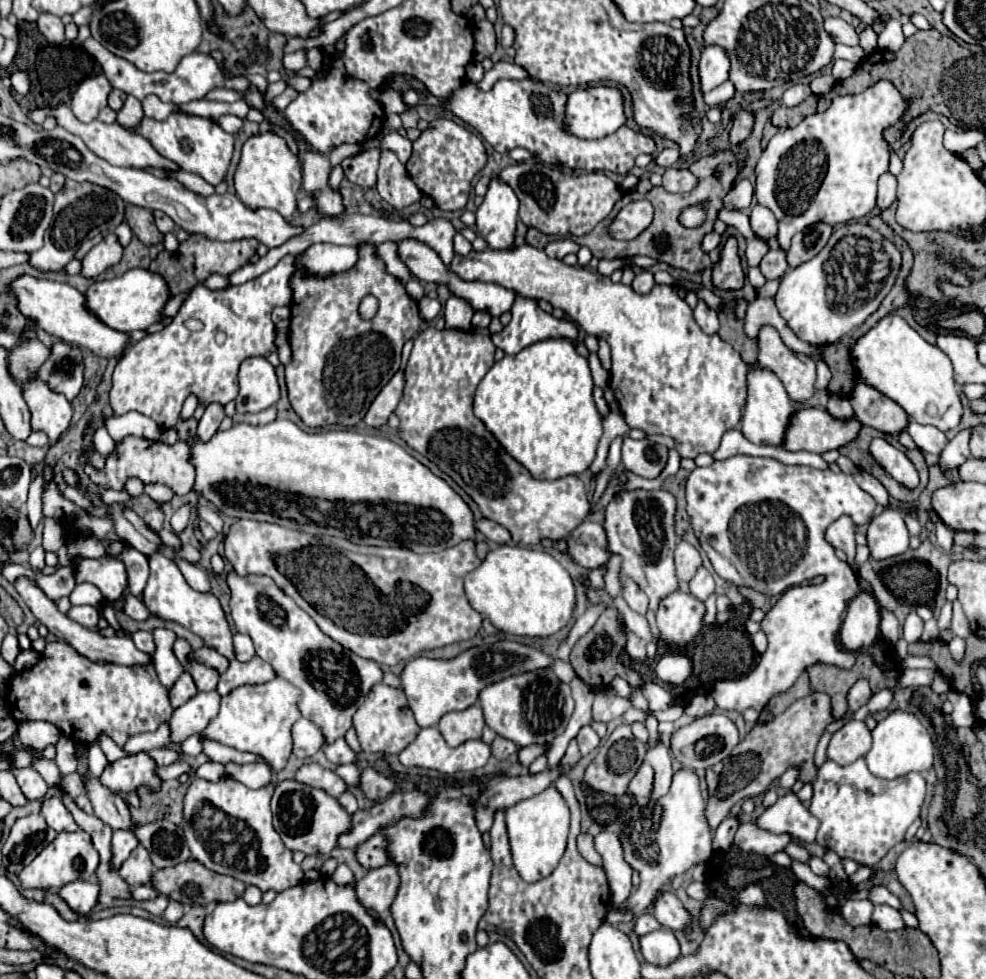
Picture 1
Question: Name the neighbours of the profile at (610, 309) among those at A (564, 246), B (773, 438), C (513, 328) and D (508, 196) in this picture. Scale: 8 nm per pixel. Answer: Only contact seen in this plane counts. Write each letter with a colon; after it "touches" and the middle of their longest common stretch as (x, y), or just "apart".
A: touches (552, 257)
B: touches (746, 396)
C: touches (527, 297)
D: touches (500, 248)

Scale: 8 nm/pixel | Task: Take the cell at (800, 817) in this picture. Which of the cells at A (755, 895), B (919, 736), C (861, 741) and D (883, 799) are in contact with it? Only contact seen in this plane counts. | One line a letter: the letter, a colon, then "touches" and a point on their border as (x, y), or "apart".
A: apart
B: apart
C: apart
D: touches (817, 820)

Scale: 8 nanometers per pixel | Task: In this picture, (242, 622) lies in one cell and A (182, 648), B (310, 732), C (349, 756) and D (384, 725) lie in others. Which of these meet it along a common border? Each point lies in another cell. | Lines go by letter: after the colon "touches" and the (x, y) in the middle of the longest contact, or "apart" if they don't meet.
A: apart
B: touches (316, 725)
C: touches (334, 742)
D: touches (363, 702)

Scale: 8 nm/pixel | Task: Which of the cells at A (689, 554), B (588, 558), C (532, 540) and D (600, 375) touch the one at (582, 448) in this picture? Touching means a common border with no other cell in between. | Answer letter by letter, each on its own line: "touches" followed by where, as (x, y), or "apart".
A: apart
B: apart
C: touches (501, 444)
D: touches (590, 372)

